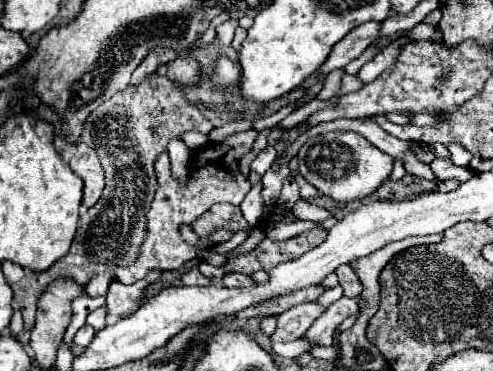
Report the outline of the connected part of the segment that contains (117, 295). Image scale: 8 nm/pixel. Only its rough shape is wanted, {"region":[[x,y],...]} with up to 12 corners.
{"region":[[152,269],[134,285],[112,281],[106,295],[106,325],[130,317],[144,289],[162,273]]}

